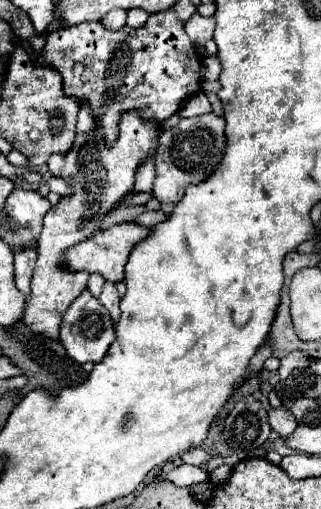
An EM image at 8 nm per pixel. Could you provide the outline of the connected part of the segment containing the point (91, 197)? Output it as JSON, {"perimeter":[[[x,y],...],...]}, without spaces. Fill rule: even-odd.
{"perimeter":[[[126,110],[120,114],[118,132],[118,138],[108,144],[108,140],[102,138],[104,132],[94,126],[90,140],[86,140],[86,134],[76,134],[70,152],[52,154],[48,160],[50,174],[64,178],[72,186],[72,194],[62,196],[60,202],[48,210],[44,216],[42,234],[38,236],[38,260],[32,278],[32,296],[26,302],[22,318],[32,328],[32,332],[40,332],[58,340],[62,312],[72,304],[72,300],[76,300],[88,282],[88,272],[74,272],[60,266],[62,254],[70,246],[90,238],[100,230],[106,214],[128,194],[132,194],[138,166],[152,158],[160,146],[160,122],[144,120],[138,110]]]}

